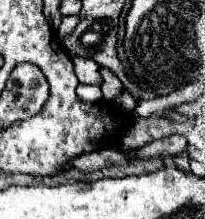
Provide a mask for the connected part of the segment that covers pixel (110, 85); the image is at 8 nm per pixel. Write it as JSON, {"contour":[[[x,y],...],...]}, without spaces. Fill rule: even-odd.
{"contour":[[[100,68],[100,74],[104,78],[104,84],[102,84],[102,94],[106,100],[114,100],[120,92],[122,92],[122,82],[118,76],[114,76],[108,68]]]}

